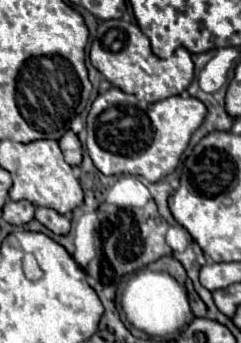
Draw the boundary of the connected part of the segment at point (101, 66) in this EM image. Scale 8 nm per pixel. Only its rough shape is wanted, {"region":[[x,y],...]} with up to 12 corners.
{"region":[[99,22],[91,64],[145,102],[193,80],[187,48],[159,58],[133,22]]}

